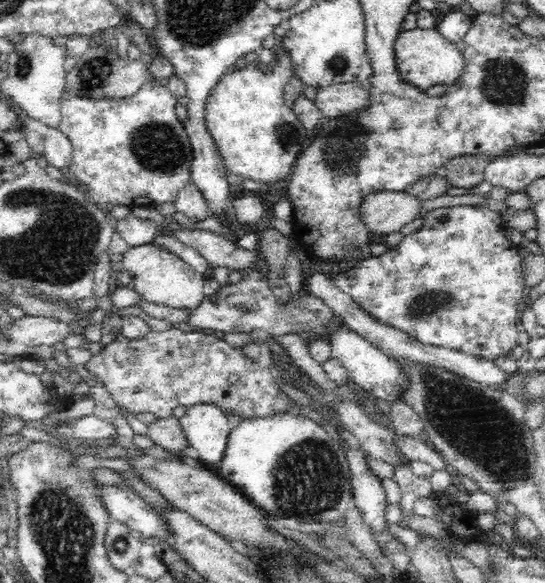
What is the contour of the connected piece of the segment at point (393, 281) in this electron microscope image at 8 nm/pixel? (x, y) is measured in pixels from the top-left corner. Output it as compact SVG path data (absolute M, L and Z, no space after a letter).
M485 205L439 207L421 215L422 226L406 235L400 244L375 257L368 255L353 267L339 271L333 283L348 293L371 317L393 325L419 343L446 347L473 357L494 361L507 356L517 344L520 318L517 305L522 300L526 279L522 270L522 253L505 237L506 225L500 212Z

